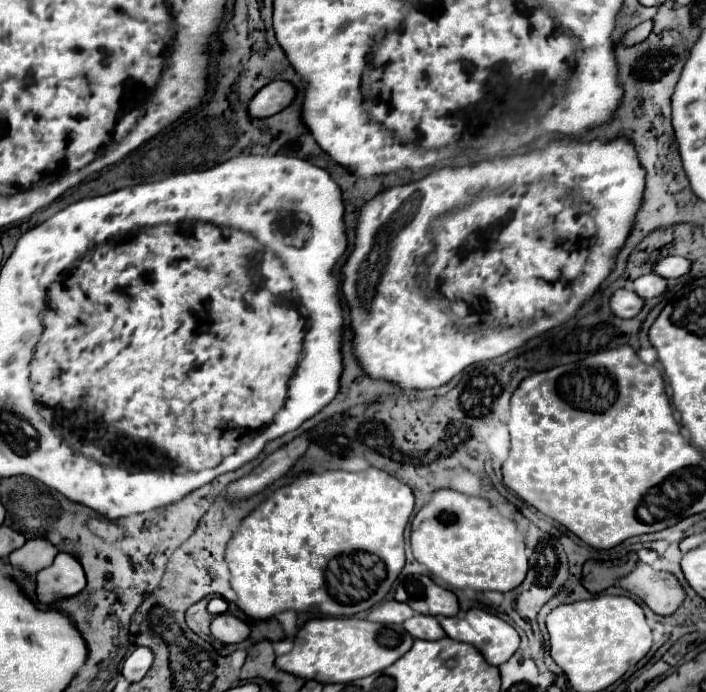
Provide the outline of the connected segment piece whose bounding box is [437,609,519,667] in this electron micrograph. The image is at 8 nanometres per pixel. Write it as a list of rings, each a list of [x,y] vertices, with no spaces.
[[[469,609],[463,617],[457,617],[457,615],[455,617],[437,617],[437,621],[445,629],[447,637],[473,645],[475,649],[479,649],[479,653],[485,657],[485,661],[489,665],[497,667],[497,665],[509,661],[511,655],[519,649],[519,633],[515,631],[515,627],[511,627],[509,623],[499,619],[497,615],[491,615],[483,609]]]

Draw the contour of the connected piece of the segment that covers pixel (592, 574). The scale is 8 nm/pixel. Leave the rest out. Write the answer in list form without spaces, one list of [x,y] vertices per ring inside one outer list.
[[[635,553],[629,555],[627,563],[603,563],[603,561],[587,561],[583,565],[583,585],[591,593],[599,593],[607,587],[611,587],[619,577],[633,571],[637,563]]]

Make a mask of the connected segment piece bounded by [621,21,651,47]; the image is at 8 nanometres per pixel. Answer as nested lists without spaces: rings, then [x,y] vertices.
[[[645,21],[645,23],[637,25],[635,29],[627,31],[627,33],[623,35],[623,39],[621,39],[621,45],[625,45],[625,47],[637,45],[637,43],[641,43],[649,33],[651,33],[651,21]]]

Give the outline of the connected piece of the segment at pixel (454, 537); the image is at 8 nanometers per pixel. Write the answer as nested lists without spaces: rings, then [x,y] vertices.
[[[439,489],[433,493],[431,501],[421,507],[415,515],[421,519],[419,527],[411,533],[413,555],[419,563],[423,563],[431,575],[443,579],[453,589],[475,589],[475,591],[511,591],[525,579],[527,573],[527,555],[523,535],[511,519],[505,519],[497,507],[493,507],[487,499],[469,497],[451,489]]]

